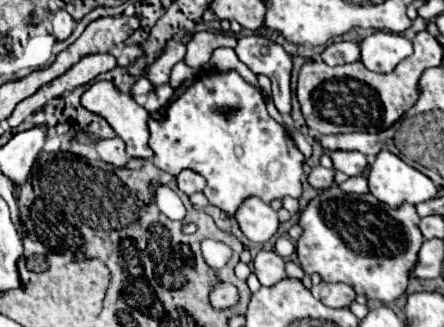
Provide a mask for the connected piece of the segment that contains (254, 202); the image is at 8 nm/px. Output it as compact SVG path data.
M248 197L242 201L240 209L236 211L236 221L242 233L254 241L264 243L278 231L278 215L276 211L258 197Z

